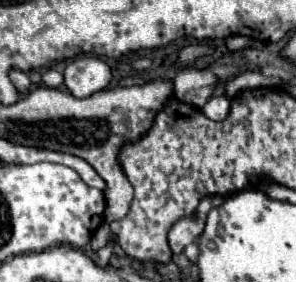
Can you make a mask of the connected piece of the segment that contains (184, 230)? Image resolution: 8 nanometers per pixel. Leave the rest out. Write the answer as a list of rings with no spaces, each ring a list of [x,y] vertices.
[[[220,195],[203,197],[196,211],[190,217],[183,217],[174,224],[168,233],[168,243],[172,253],[182,253],[188,243],[192,243],[205,227],[208,211],[222,203]]]

